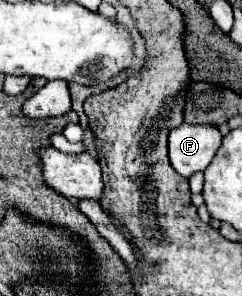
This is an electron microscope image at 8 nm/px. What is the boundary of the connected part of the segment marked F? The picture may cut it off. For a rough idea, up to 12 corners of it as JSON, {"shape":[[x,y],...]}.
{"shape":[[183,123],[169,133],[171,167],[183,177],[207,169],[217,127]]}

